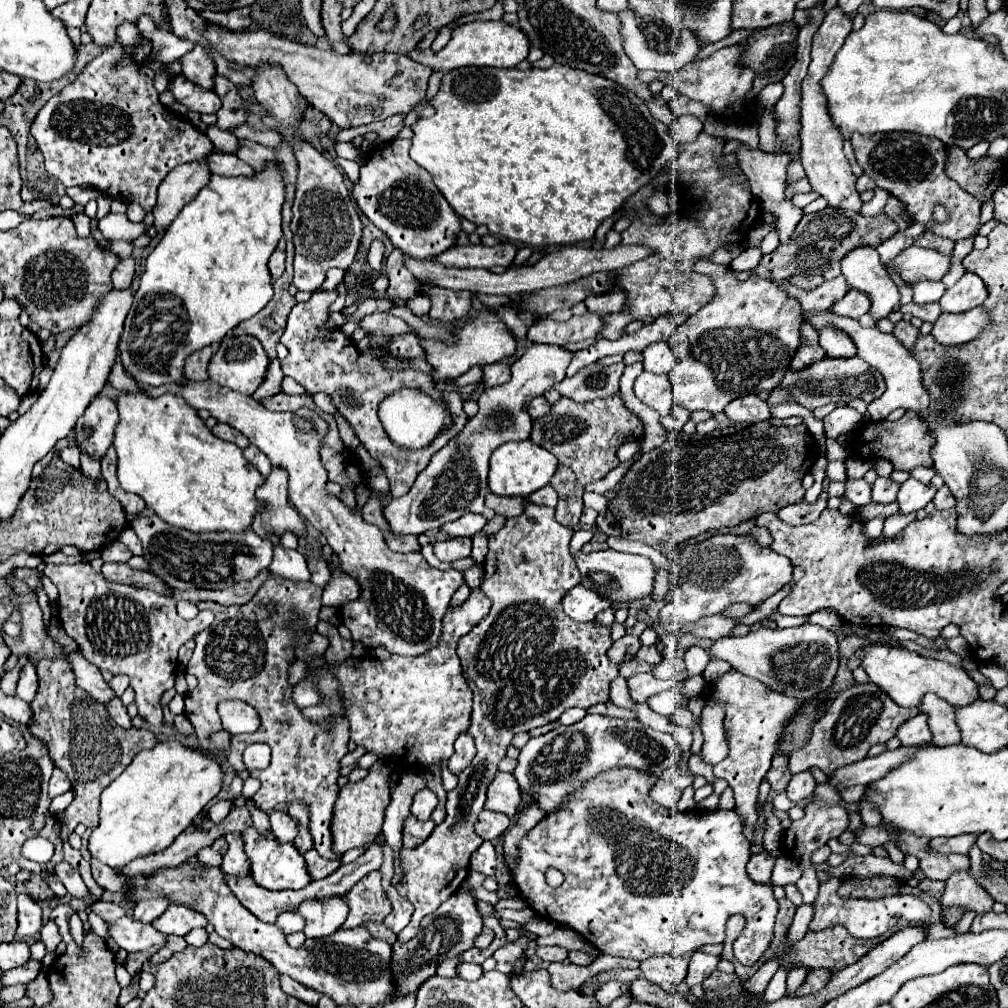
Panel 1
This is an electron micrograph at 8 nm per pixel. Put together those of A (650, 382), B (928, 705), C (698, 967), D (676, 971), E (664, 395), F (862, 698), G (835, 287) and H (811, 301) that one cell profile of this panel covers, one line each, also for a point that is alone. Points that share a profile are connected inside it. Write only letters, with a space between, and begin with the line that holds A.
A E
B
C
D
F
G H

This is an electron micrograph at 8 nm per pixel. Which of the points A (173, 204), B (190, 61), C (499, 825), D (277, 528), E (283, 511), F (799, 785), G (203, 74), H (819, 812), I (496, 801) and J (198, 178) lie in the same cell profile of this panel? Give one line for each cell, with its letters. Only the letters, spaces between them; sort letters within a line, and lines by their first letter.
A J
B G
C
D E
F
H
I

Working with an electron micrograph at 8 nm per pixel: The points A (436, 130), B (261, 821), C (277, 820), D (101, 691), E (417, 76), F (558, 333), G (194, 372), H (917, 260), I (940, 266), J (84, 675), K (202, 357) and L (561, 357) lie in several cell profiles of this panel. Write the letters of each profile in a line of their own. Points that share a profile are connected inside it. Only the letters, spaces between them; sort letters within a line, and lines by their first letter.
A
B
C
D J
E
F
G K
H I
L

